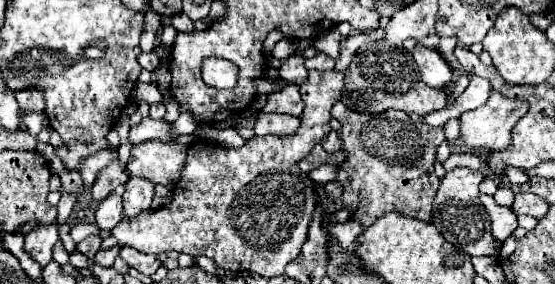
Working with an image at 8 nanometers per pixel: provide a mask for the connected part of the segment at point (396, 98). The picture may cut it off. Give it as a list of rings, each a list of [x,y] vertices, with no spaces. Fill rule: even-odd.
[[[369,42],[355,52],[349,68],[345,70],[345,88],[341,102],[363,114],[379,114],[385,110],[403,110],[407,114],[427,116],[429,112],[441,110],[447,106],[447,92],[427,88],[419,78],[419,70],[411,52],[403,48],[393,48],[383,42]],[[365,78],[365,80],[363,80]]]

